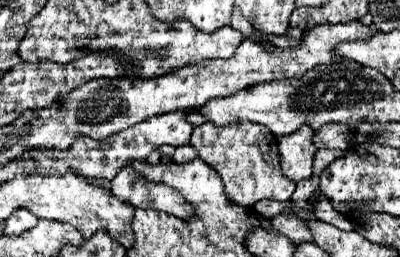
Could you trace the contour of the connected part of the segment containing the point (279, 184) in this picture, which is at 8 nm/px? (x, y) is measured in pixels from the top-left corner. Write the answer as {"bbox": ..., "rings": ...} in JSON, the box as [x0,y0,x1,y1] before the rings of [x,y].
{"bbox":[190,122,295,206],"rings":[[[206,122],[194,128],[190,146],[196,148],[198,158],[212,166],[222,178],[226,198],[238,206],[254,206],[262,198],[288,200],[295,190],[295,183],[284,178],[280,170],[280,154],[276,136],[256,122],[238,122],[236,126],[216,126]]]}

